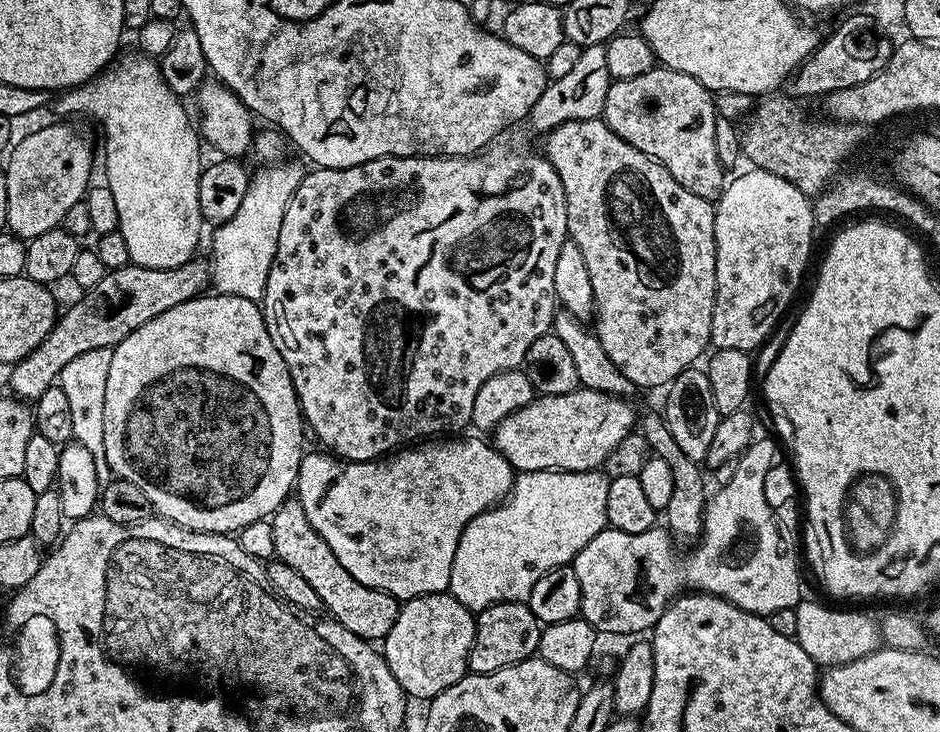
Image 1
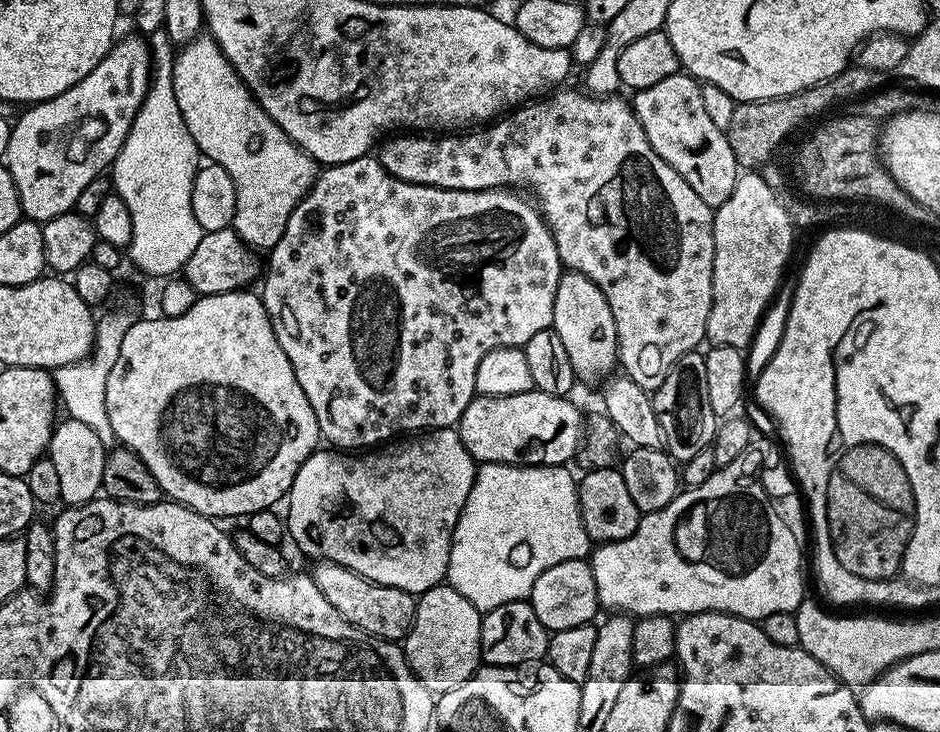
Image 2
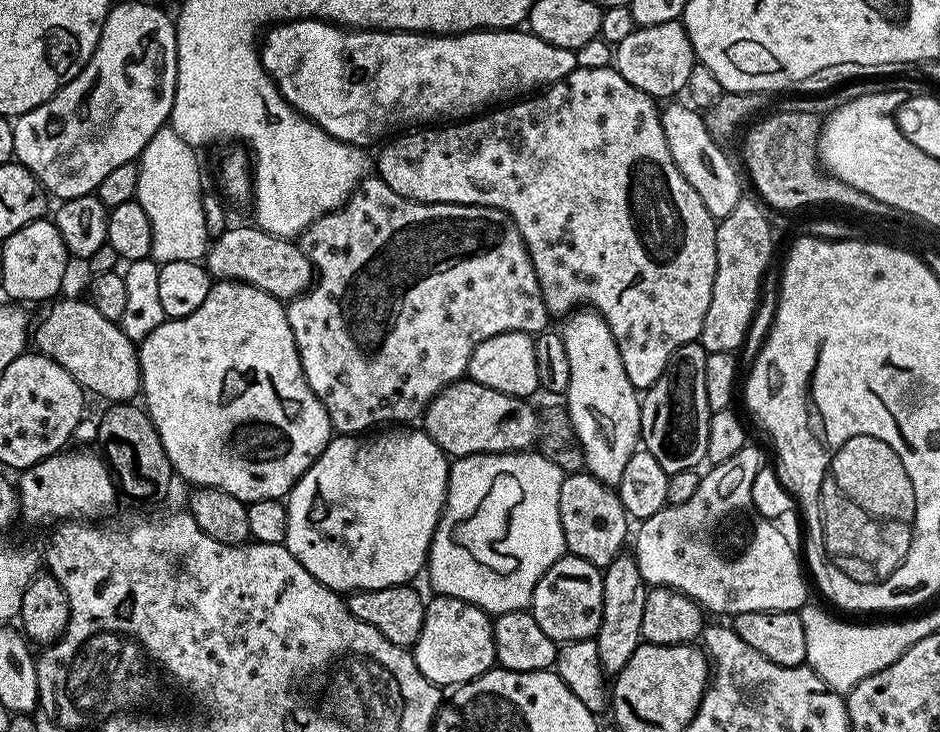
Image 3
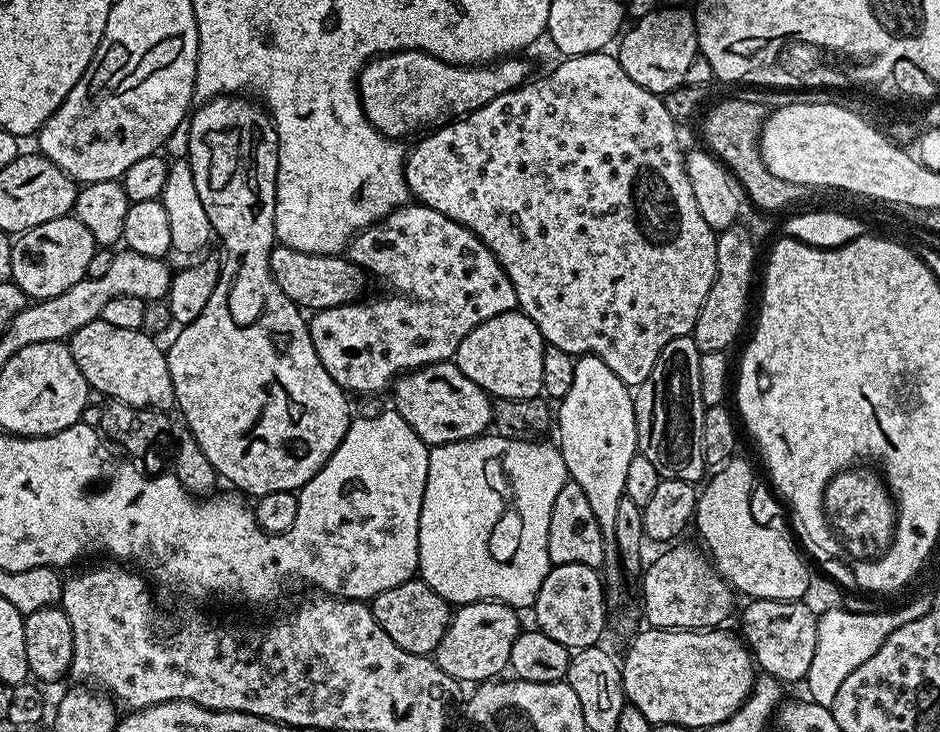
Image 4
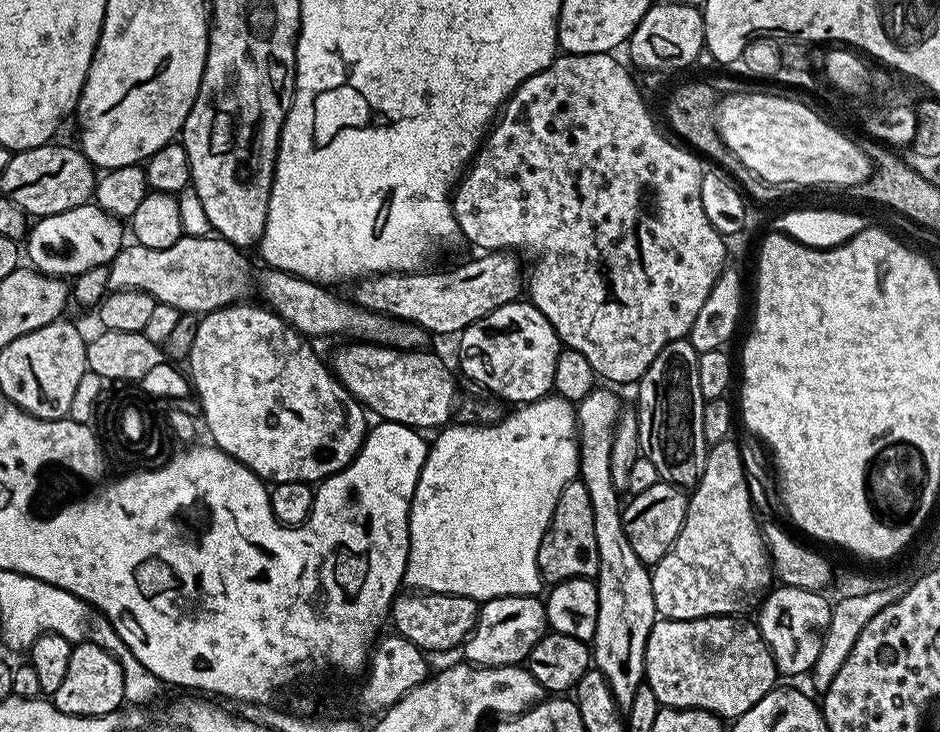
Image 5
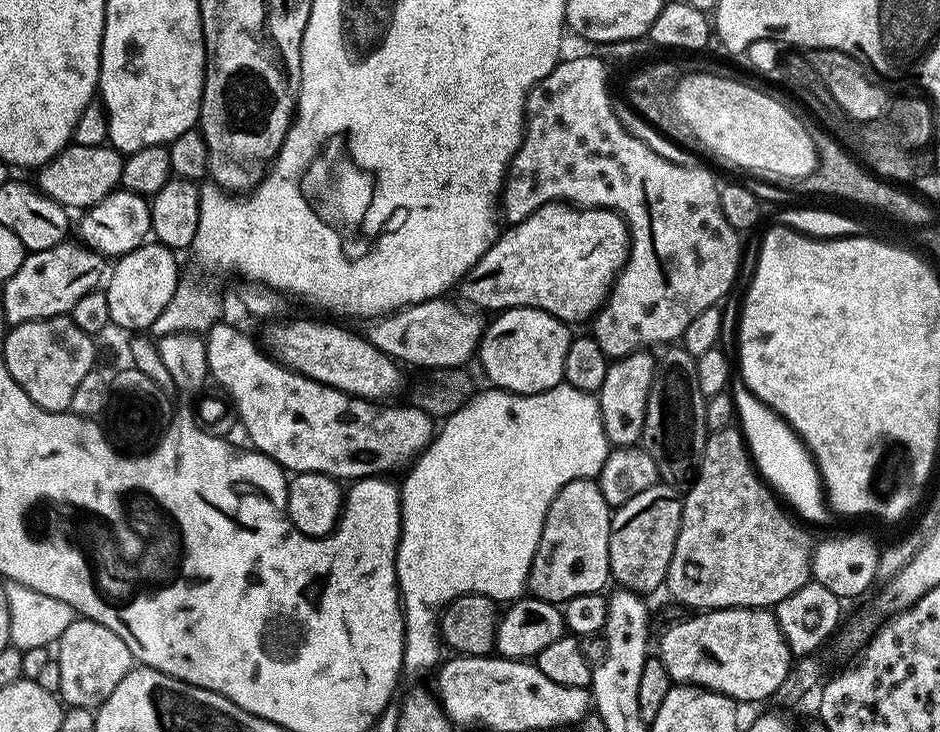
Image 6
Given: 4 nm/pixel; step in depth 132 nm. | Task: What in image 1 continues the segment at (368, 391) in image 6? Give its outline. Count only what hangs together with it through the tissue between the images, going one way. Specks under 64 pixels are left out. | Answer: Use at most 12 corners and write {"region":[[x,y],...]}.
{"region":[[537,395],[494,430],[517,473],[591,472],[637,427],[623,396]]}

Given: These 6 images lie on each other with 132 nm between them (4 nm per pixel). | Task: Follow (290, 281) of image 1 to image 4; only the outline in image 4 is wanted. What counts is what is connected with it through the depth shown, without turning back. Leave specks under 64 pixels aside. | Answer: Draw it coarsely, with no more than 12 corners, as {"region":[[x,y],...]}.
{"region":[[419,202],[346,256],[404,296],[324,308],[308,333],[349,394],[451,361],[517,307],[465,224]]}

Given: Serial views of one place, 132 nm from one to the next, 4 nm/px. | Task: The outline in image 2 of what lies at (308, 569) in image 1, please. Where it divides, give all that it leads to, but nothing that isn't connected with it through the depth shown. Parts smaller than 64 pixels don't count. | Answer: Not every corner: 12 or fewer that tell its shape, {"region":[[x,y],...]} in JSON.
{"region":[[341,564],[311,565],[322,598],[358,630],[403,641],[417,597]]}

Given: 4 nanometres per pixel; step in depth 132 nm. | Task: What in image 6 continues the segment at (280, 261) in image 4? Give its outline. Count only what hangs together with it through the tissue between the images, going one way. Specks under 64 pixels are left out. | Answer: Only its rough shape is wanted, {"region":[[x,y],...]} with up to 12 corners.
{"region":[[549,202],[461,276],[488,314],[585,323],[632,248],[610,208]]}

